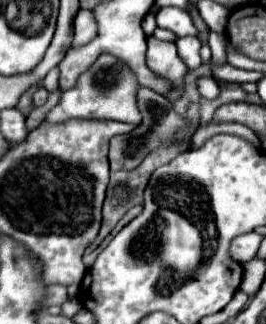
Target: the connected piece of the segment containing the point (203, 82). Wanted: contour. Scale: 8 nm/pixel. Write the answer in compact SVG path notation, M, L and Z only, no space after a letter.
M198 77L198 91L200 91L200 95L206 97L206 99L214 99L214 97L220 93L218 83L216 83L216 79L212 79L212 77Z

